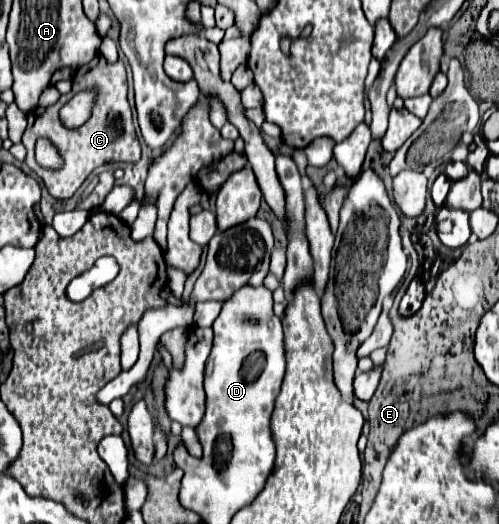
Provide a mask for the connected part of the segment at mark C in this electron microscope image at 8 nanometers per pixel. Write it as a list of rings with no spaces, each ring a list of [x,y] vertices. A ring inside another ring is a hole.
[[[97,54],[89,64],[85,64],[83,68],[75,70],[73,74],[73,88],[69,94],[61,96],[59,102],[55,102],[49,108],[35,108],[27,114],[29,118],[29,126],[23,134],[23,146],[27,148],[27,168],[39,178],[43,180],[45,188],[49,190],[49,194],[55,194],[55,198],[63,196],[63,200],[71,198],[75,194],[75,190],[81,186],[81,182],[95,170],[95,166],[101,164],[109,164],[109,162],[137,162],[141,158],[141,146],[135,128],[133,128],[133,120],[131,120],[131,108],[127,102],[127,74],[125,74],[125,66],[121,60],[109,64],[103,54]],[[87,86],[97,86],[99,88],[99,96],[93,108],[91,118],[77,130],[67,130],[59,124],[59,108],[81,88]],[[35,138],[51,138],[56,148],[59,148],[59,154],[63,158],[63,168],[59,172],[47,172],[41,166],[37,166],[35,158],[33,158],[33,148],[35,148]]]

